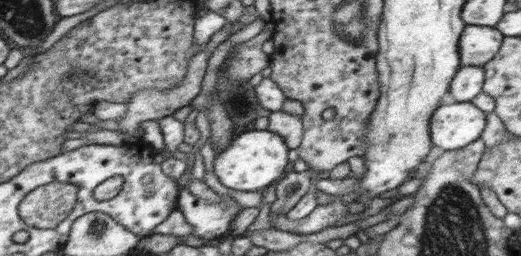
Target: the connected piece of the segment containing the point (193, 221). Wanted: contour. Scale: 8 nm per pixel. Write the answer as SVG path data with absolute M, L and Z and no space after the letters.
M181 190L177 209L185 221L191 225L190 234L198 238L212 240L227 231L229 221L239 209L243 209L233 198L219 195L220 201L205 201L189 190Z

